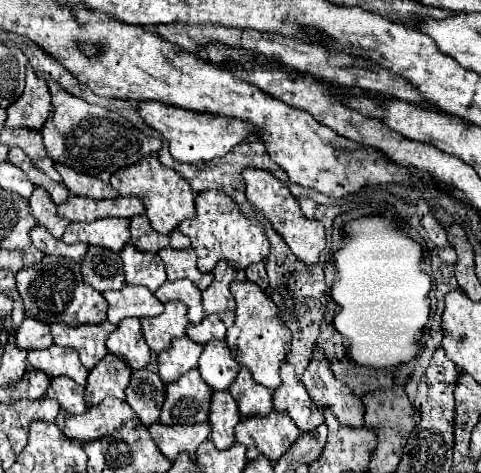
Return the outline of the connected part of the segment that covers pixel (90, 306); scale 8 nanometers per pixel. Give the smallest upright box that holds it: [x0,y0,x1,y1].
[16,255,108,325]

